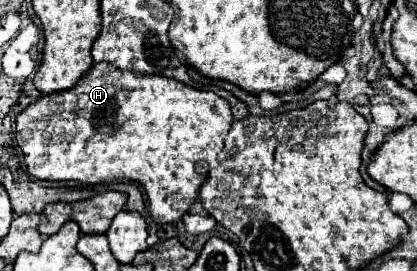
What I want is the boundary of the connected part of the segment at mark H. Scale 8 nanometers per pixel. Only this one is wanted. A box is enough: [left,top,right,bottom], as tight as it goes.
[16,62,232,224]

